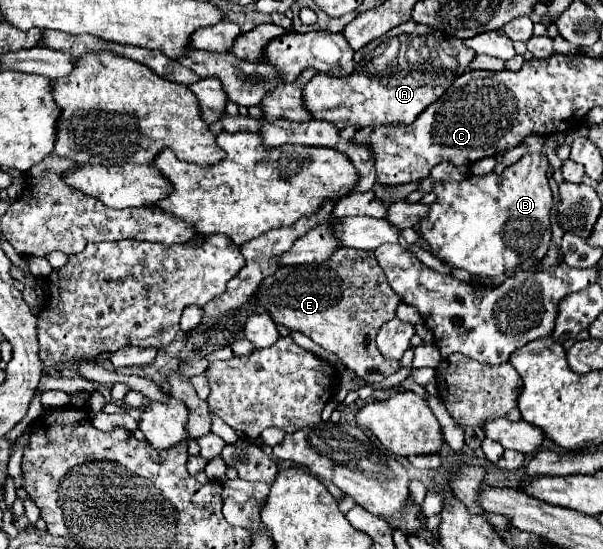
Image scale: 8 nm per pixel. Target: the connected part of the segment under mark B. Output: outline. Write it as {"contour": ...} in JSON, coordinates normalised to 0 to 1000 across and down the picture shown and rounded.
{"contour":[[[902,279],[869,282],[852,301],[839,304],[829,319],[809,315],[803,322],[773,322],[763,333],[736,333],[723,330],[716,337],[716,352],[723,366],[713,370],[710,392],[697,403],[697,413],[706,417],[706,443],[713,446],[716,464],[730,468],[736,483],[750,490],[769,490],[793,505],[833,501],[839,494],[856,490],[876,468],[896,475],[905,468],[912,446],[912,381],[915,381],[915,348],[909,337],[909,286]]]}

